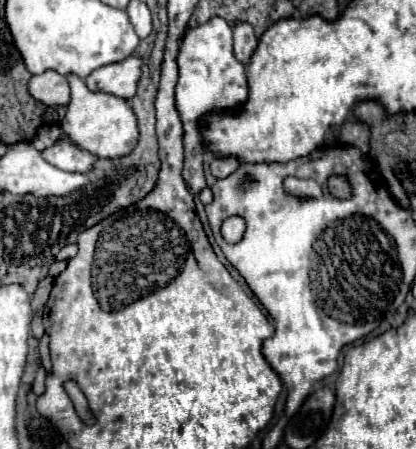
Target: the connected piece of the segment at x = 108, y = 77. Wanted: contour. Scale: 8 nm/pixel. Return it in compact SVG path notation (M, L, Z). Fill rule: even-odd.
M134 53L124 61L98 67L86 77L86 85L92 91L106 91L122 99L132 99L142 77L142 63L142 57Z

